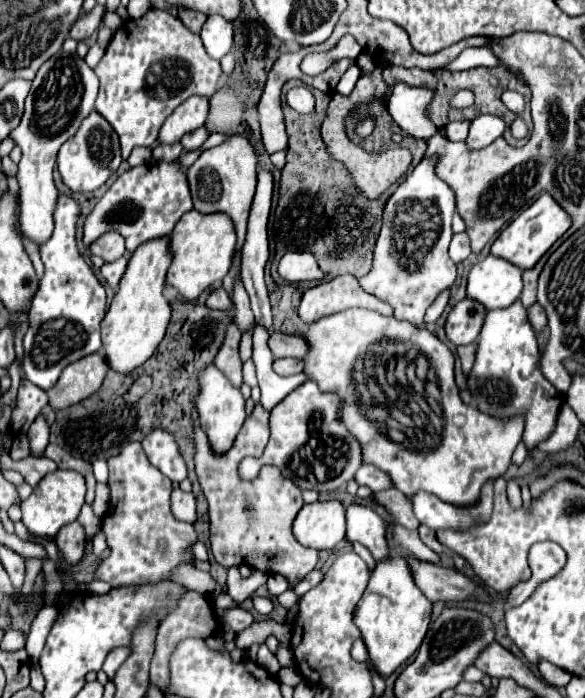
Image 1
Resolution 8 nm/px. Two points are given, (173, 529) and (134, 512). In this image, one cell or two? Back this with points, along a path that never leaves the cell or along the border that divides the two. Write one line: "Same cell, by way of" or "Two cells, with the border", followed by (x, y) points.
Same cell, by way of (140, 526)

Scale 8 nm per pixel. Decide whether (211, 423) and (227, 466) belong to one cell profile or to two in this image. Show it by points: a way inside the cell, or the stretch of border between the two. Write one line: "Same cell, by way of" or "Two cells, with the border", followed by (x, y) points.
Two cells, with the border (195, 410), (198, 411), (200, 427), (207, 435), (211, 450), (217, 456), (224, 456), (231, 450), (239, 430), (241, 430), (246, 422), (246, 417)

